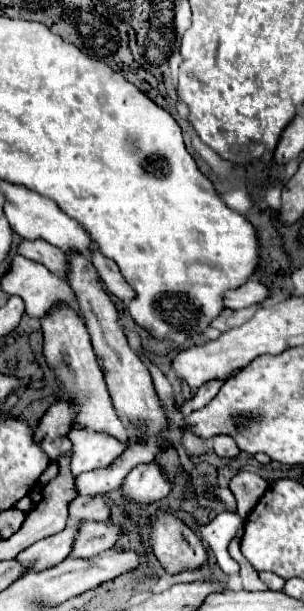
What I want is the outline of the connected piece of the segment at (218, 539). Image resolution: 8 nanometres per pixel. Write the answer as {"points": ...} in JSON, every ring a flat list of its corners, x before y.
{"points":[[224,511,216,519,212,519,210,523,199,525,200,535,202,535,204,543,212,549,212,553,216,555,218,565,222,567,224,573,238,573,238,563,230,557,226,547,230,545,230,541,234,539,234,535,242,523,244,521,236,513]]}

